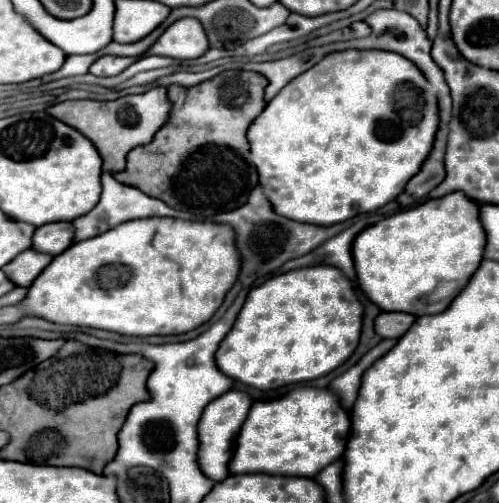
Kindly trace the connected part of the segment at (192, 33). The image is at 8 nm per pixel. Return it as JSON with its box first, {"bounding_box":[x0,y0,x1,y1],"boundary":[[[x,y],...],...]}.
{"bounding_box":[148,18,210,60],"boundary":[[[184,18],[168,26],[168,30],[148,50],[148,54],[168,56],[176,60],[194,60],[206,54],[208,48],[210,46],[202,24],[196,18]]]}

